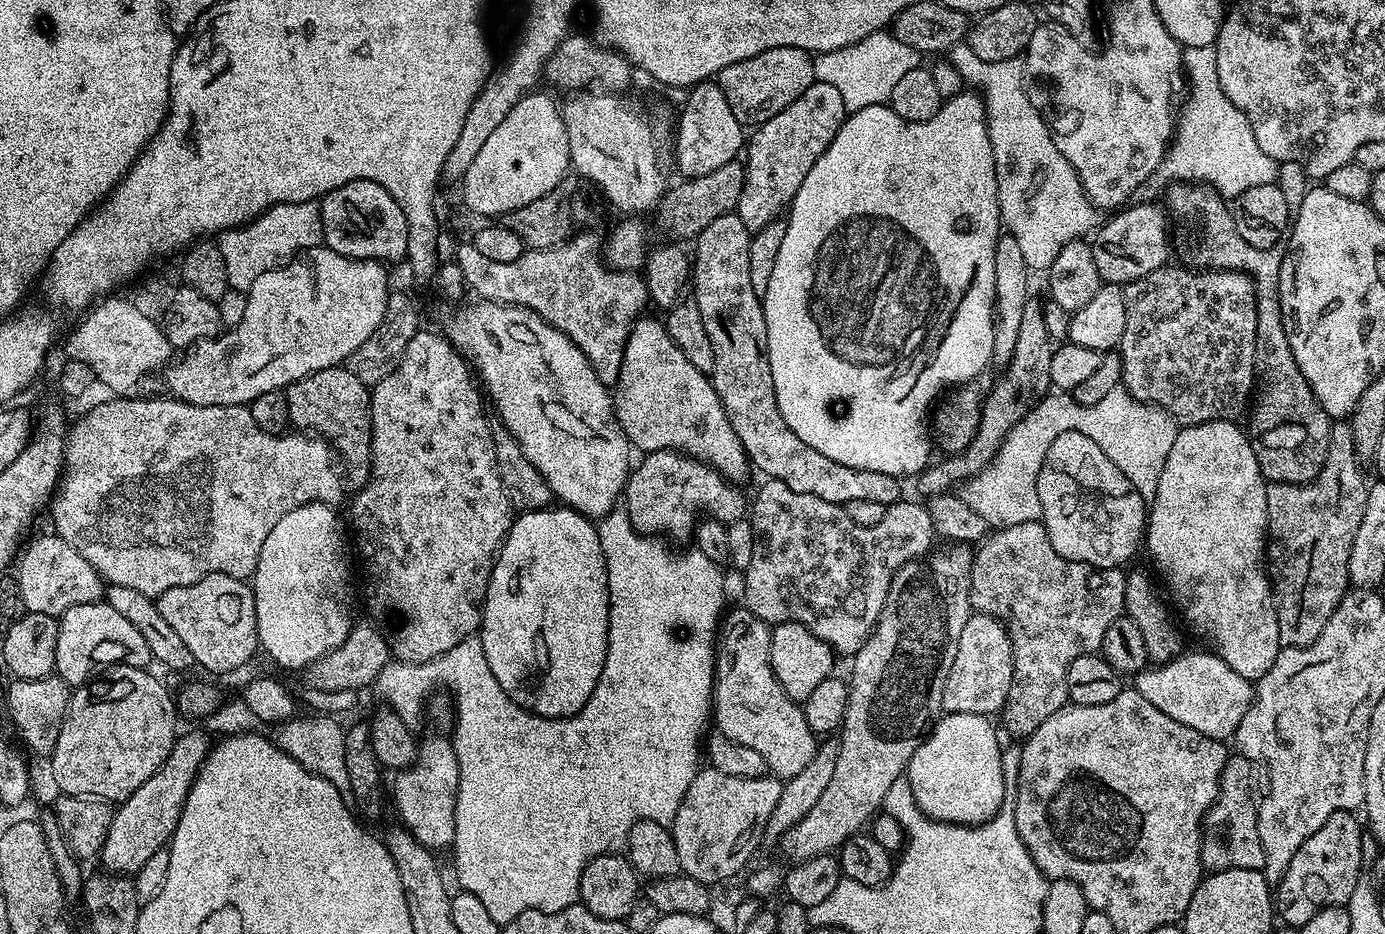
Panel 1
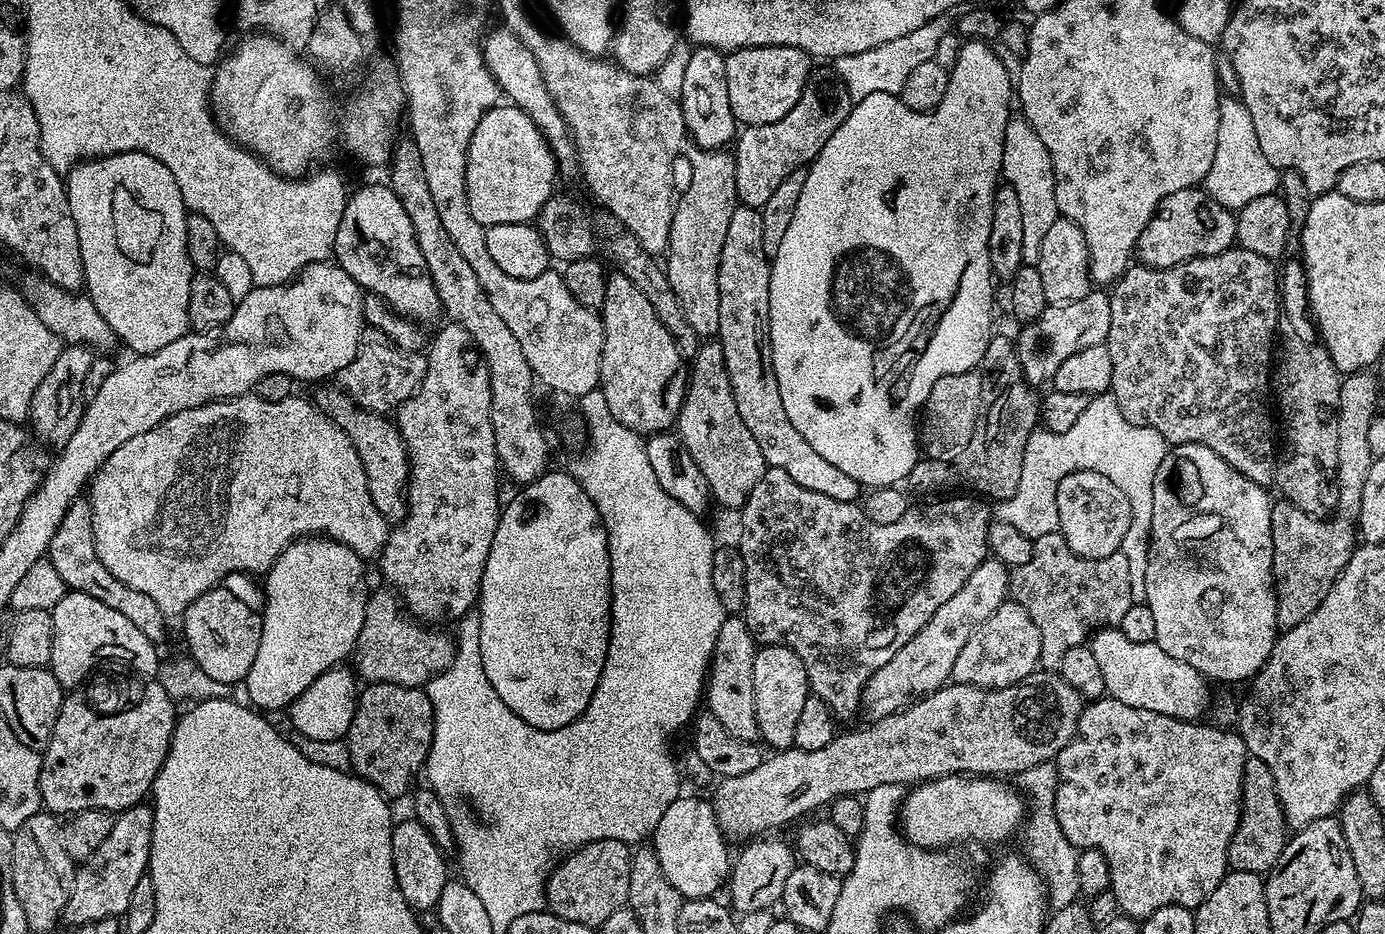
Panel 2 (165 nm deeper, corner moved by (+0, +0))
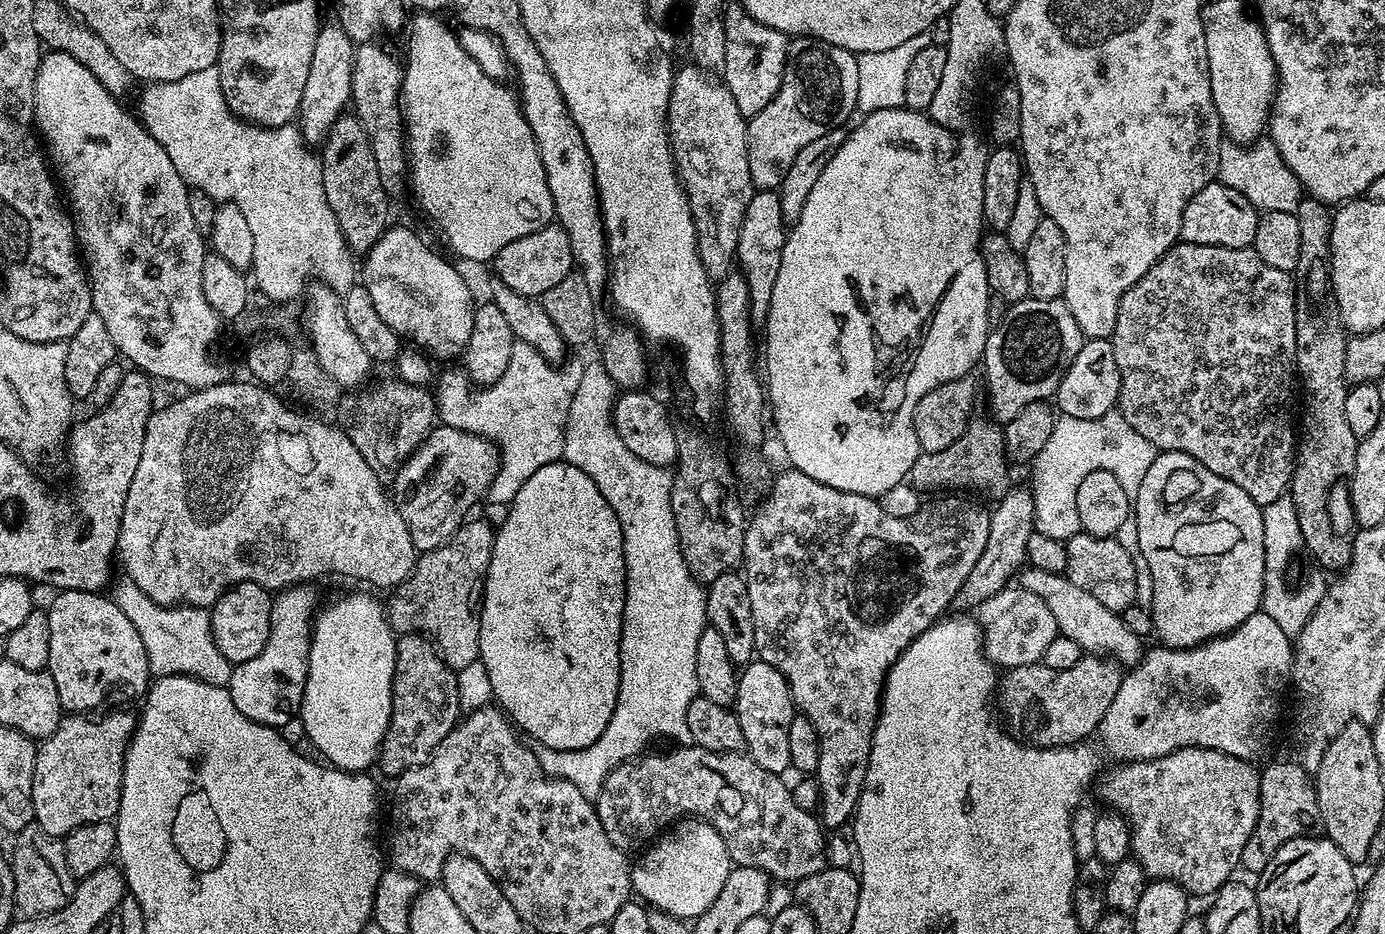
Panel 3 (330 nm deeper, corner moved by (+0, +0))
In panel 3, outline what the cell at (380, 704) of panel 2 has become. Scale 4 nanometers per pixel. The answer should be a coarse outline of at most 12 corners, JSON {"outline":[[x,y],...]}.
{"outline":[[427,636],[396,642],[378,768],[424,764],[461,716],[456,672]]}

